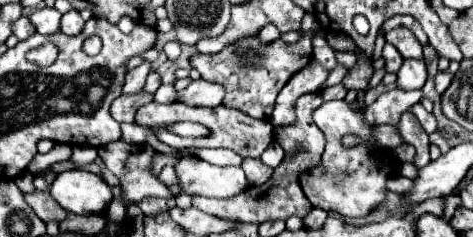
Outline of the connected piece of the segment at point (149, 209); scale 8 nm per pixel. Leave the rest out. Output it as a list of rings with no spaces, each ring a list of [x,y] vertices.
[[[169,197],[169,199],[143,199],[139,203],[139,209],[145,213],[145,215],[157,215],[161,211],[169,211],[175,207],[175,199]]]

